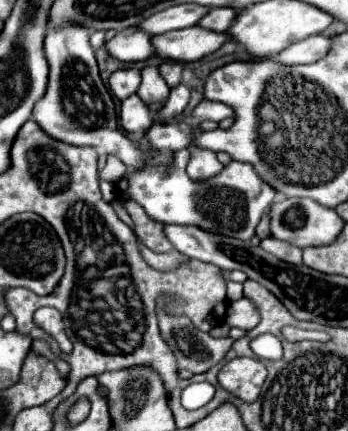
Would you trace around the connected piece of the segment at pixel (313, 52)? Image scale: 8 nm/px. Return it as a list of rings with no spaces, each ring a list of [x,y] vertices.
[[[312,35],[304,41],[298,41],[290,45],[288,49],[276,53],[272,59],[284,65],[300,65],[300,63],[314,63],[328,55],[328,49],[332,47],[332,39],[324,35]]]

